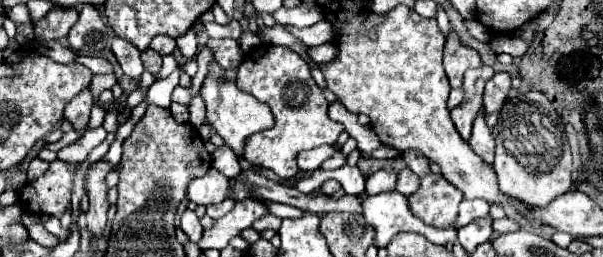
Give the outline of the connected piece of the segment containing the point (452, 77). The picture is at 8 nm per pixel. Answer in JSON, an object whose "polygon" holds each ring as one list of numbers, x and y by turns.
{"polygon":[[451,29,449,37,445,41,445,57,443,57,445,73,449,77,451,87,461,87,463,85,463,73,467,69,475,69,481,65,481,57,475,49,465,47,459,39,459,35]]}

